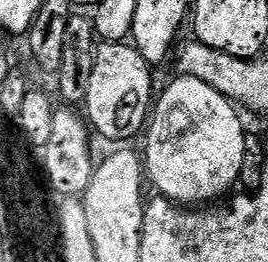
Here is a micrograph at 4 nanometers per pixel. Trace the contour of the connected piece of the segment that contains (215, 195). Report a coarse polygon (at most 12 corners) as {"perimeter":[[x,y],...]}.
{"perimeter":[[193,76],[159,93],[142,152],[181,206],[241,179],[233,101]]}

